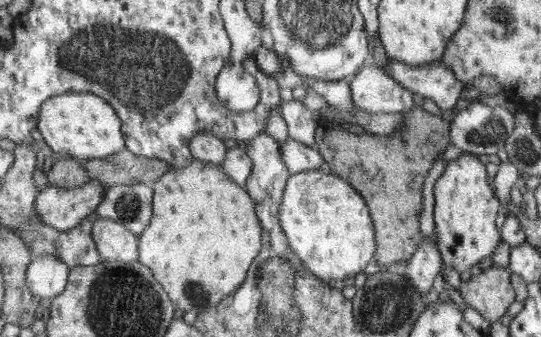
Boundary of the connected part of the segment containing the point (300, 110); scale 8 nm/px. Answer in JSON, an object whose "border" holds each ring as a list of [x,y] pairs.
{"border":[[[302,99],[282,104],[283,116],[289,127],[289,136],[307,146],[316,147],[315,134],[319,128],[321,111],[309,110]]]}

